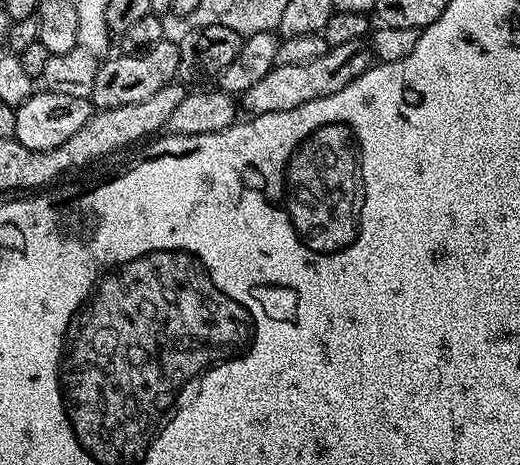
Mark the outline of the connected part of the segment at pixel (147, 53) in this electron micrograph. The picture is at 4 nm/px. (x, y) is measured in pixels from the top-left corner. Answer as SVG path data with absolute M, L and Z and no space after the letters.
M165 38L145 48L139 54L124 54L105 59L94 78L94 90L91 94L93 109L130 106L134 102L143 102L153 94L158 94L162 86L173 83L178 77L179 43L175 39Z

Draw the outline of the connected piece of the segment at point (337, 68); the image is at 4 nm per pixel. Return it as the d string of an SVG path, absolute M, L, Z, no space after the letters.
M355 40L329 48L326 54L322 54L322 58L317 58L315 62L306 62L303 66L277 64L270 70L270 74L264 75L257 84L250 86L250 90L244 92L242 103L248 111L245 113L261 116L282 110L298 110L298 106L306 106L306 102L338 94L342 86L350 86L350 82L354 82L354 78L361 76L373 63L374 57L369 45L364 40Z

